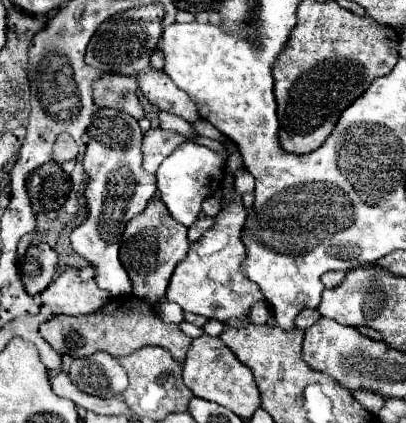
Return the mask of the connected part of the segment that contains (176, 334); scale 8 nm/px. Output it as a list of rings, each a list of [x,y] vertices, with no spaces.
[[[135,295],[113,297],[105,307],[101,307],[99,311],[95,311],[91,315],[53,317],[53,319],[45,321],[39,331],[41,331],[43,339],[57,353],[69,355],[69,357],[87,357],[97,351],[107,351],[113,357],[123,357],[123,355],[135,353],[141,347],[157,345],[157,347],[167,349],[175,361],[183,363],[185,355],[187,355],[187,347],[191,345],[191,337],[183,335],[179,325],[163,323],[163,319],[159,319],[155,307],[143,303]]]

